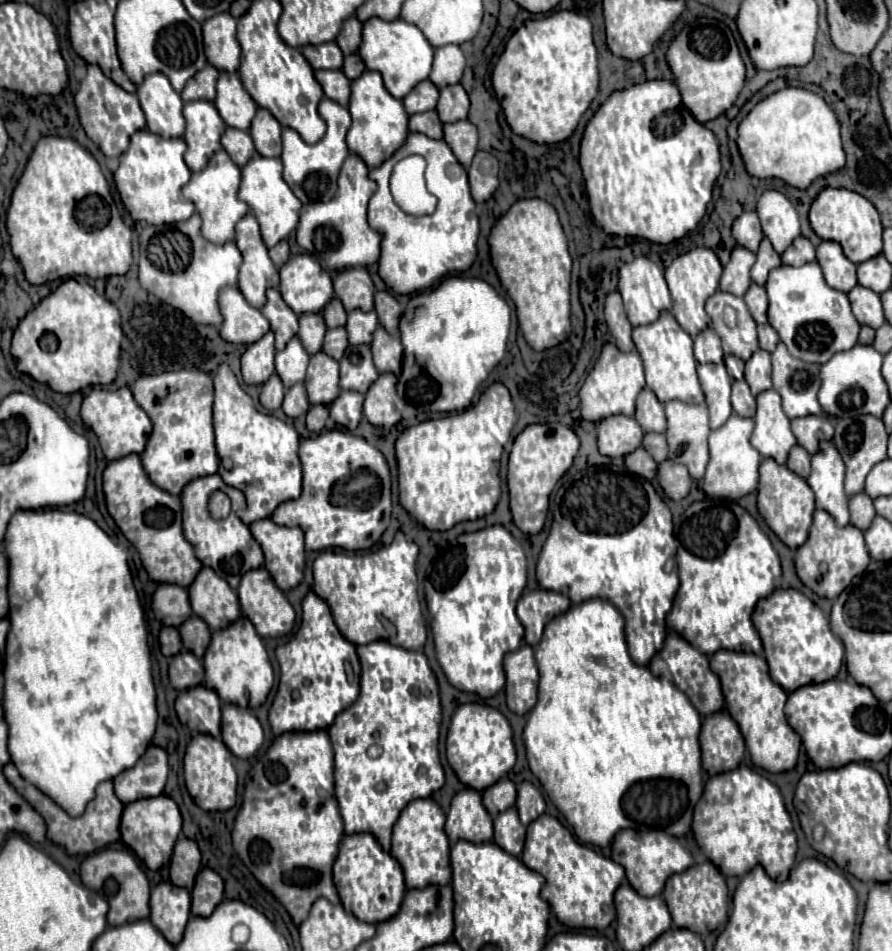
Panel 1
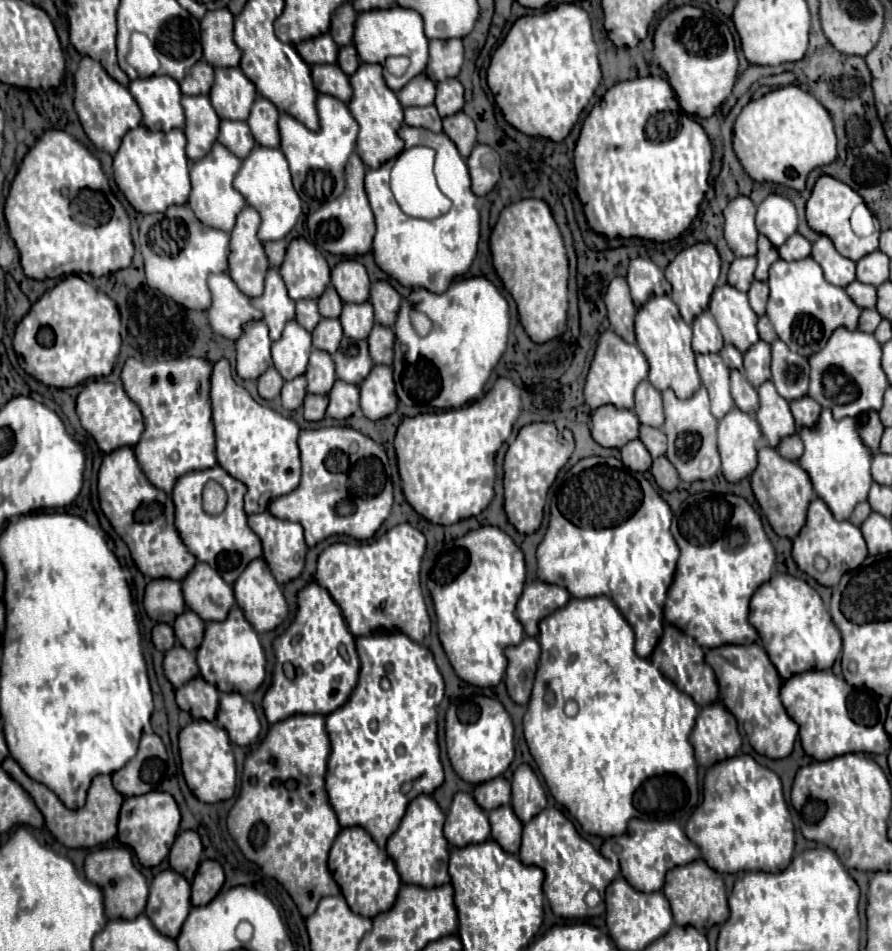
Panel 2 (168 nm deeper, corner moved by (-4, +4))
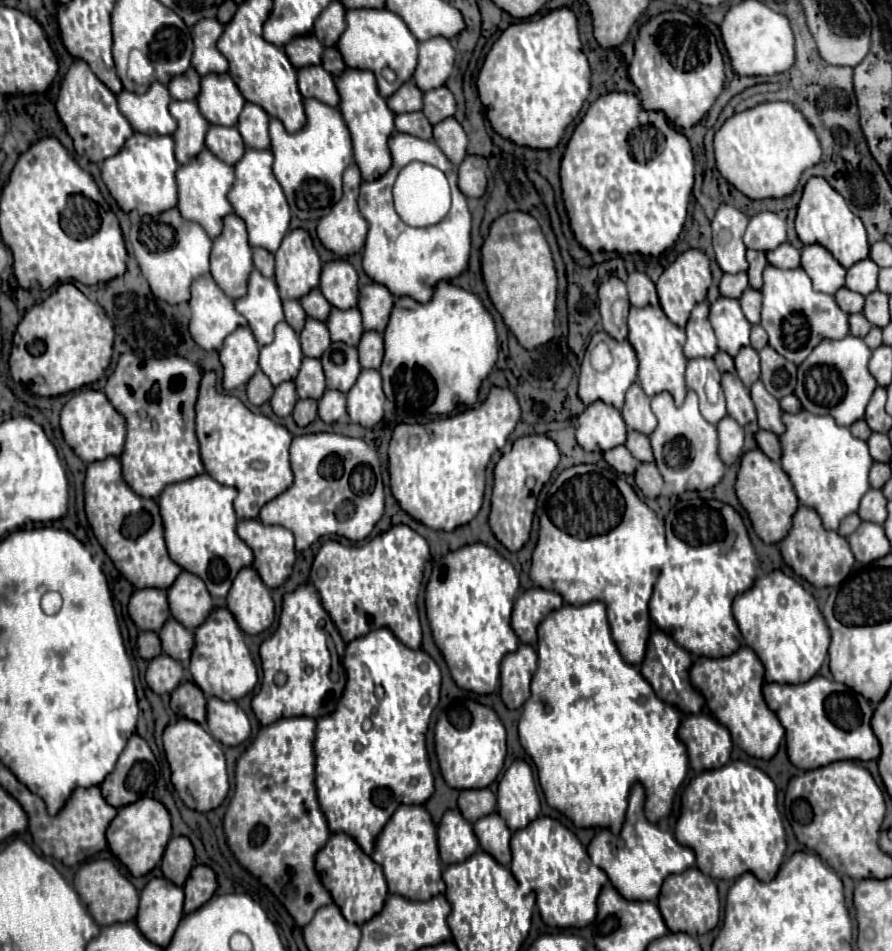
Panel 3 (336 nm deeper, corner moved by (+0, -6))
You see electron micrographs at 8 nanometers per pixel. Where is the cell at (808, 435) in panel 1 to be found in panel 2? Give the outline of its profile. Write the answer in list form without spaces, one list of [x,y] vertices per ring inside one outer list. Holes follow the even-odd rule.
[[[802,396],[790,402],[790,410],[798,426],[814,426],[822,408],[810,396]]]

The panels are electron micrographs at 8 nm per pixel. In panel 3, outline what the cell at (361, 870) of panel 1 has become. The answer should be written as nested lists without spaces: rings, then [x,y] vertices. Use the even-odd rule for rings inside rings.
[[[332,834],[328,844],[316,856],[316,870],[322,884],[332,894],[334,902],[342,910],[344,918],[354,924],[364,924],[378,914],[388,898],[382,866],[378,866],[348,834]]]

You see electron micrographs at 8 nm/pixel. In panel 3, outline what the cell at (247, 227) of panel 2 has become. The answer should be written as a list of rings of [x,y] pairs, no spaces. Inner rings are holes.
[[[228,214],[224,230],[214,240],[214,250],[210,254],[212,278],[222,286],[228,298],[238,300],[248,290],[252,268],[252,248],[248,244],[246,222],[236,214]]]

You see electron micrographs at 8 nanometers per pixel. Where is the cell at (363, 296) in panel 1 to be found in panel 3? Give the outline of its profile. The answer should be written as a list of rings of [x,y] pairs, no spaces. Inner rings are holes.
[[[346,260],[328,262],[322,268],[320,290],[334,308],[348,310],[358,306],[358,274]]]

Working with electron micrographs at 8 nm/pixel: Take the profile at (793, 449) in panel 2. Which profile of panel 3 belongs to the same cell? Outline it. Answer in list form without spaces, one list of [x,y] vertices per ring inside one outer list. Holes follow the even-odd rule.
[[[760,430],[756,434],[756,442],[758,442],[758,448],[774,462],[780,462],[782,458],[782,446],[780,446],[780,440],[776,434],[770,434],[766,430]]]

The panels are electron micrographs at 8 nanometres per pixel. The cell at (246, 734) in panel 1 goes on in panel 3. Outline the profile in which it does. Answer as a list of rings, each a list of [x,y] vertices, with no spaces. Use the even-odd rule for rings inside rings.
[[[208,700],[208,730],[224,746],[238,746],[250,736],[250,722],[246,712],[236,702]]]

